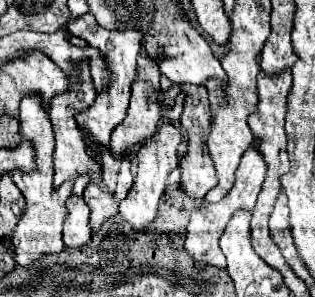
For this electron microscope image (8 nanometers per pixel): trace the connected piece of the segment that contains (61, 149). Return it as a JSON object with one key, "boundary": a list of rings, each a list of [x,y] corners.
{"boundary":[[[77,63],[77,71],[79,71],[79,83],[71,81],[71,89],[55,95],[49,101],[49,119],[53,123],[53,135],[55,135],[55,151],[53,151],[53,167],[55,167],[55,187],[59,187],[63,181],[67,179],[75,179],[79,173],[89,171],[91,179],[97,181],[97,161],[93,159],[93,155],[89,155],[89,147],[91,143],[85,141],[87,135],[85,131],[77,125],[75,121],[75,113],[81,111],[85,105],[93,103],[93,97],[97,95],[93,89],[93,81],[91,81],[91,73],[89,73],[89,65],[87,63]]]}

